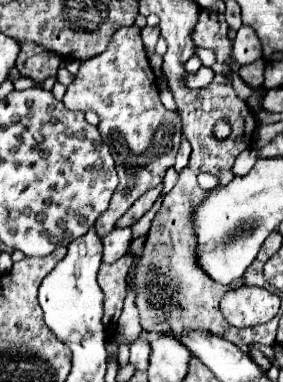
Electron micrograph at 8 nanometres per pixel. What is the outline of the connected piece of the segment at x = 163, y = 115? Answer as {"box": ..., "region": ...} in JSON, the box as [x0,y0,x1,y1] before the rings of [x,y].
{"box":[62,26,182,238],"region":[[[138,26],[120,28],[114,32],[108,48],[102,54],[80,62],[80,70],[66,88],[62,102],[68,110],[92,110],[98,114],[100,136],[112,148],[112,156],[116,160],[120,182],[112,194],[108,210],[94,224],[98,236],[102,238],[112,232],[116,220],[124,216],[144,192],[158,186],[166,170],[174,166],[182,140],[180,116],[166,110],[160,102],[156,74],[150,68]]]}

